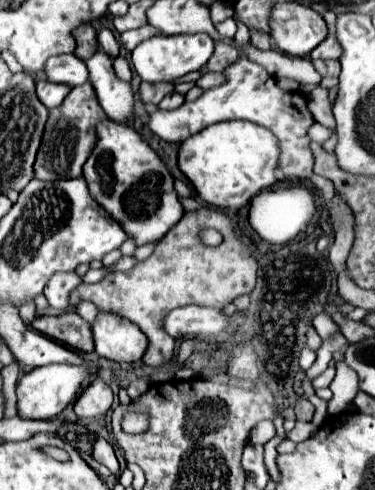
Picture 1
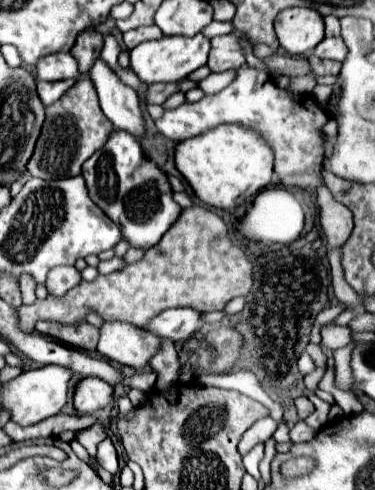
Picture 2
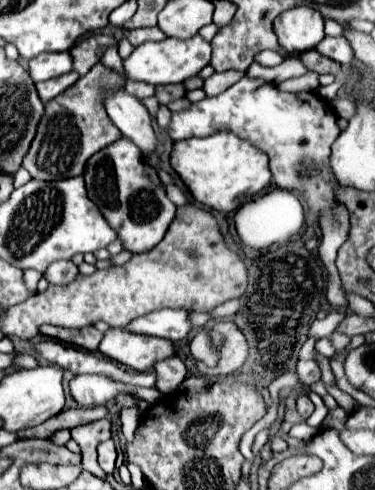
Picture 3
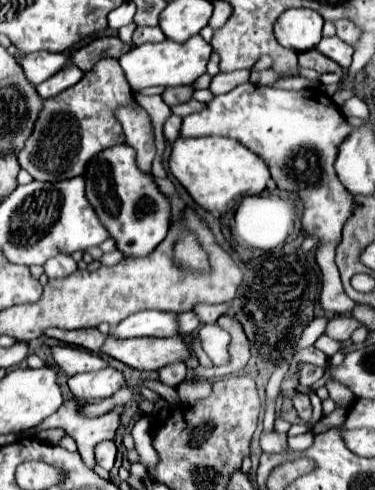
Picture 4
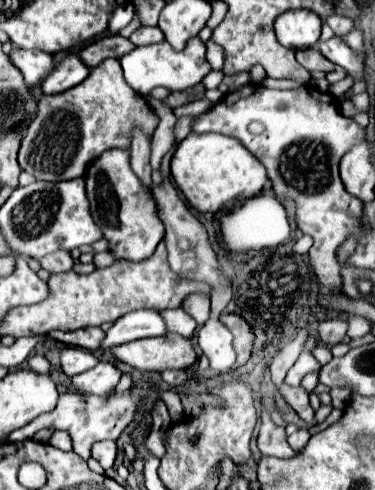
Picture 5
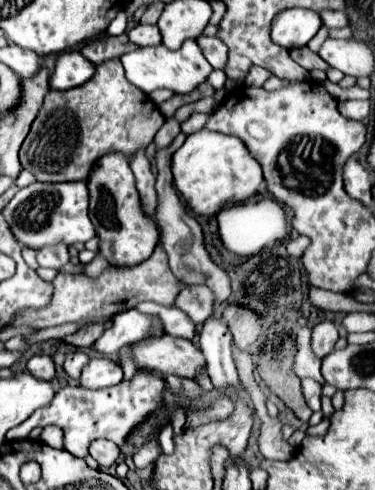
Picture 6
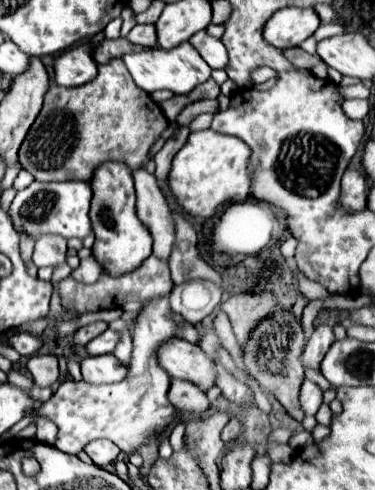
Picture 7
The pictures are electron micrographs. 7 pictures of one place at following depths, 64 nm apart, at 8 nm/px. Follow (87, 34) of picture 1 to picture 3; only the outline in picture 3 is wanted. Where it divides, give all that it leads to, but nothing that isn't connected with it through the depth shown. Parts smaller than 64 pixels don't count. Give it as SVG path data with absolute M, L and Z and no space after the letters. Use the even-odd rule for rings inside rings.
M92 34L88 38L84 38L82 42L78 42L70 54L72 54L72 60L74 60L74 70L84 76L94 64L100 62L104 50L110 46L110 44L116 44L116 40L112 36L104 36L104 34Z

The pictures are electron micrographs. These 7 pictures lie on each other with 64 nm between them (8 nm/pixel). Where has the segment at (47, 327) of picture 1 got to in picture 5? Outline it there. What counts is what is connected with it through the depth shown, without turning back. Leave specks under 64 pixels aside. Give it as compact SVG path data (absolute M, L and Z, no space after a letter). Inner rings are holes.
M80 328L80 330L74 330L74 332L52 330L50 336L56 338L56 340L60 340L60 342L64 342L64 344L96 352L102 346L102 340L104 340L106 334L100 328Z

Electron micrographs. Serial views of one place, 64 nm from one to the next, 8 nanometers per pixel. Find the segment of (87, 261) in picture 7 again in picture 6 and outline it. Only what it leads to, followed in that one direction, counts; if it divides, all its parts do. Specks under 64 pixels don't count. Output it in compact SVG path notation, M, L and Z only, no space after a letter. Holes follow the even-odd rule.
M96 254L94 260L86 266L86 272L84 272L84 274L88 274L88 276L98 276L106 266L108 266L108 260L106 260L102 254Z

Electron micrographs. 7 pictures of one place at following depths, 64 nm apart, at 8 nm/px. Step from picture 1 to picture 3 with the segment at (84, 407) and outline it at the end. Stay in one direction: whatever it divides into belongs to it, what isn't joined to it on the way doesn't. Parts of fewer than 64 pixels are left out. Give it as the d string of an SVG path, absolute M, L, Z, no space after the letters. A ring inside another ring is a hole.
M80 374L70 382L70 392L80 408L96 408L96 406L106 406L112 402L120 392L128 394L140 394L142 400L148 400L150 404L158 402L162 394L158 390L148 390L148 388L134 388L134 386L124 386L114 380L106 380L106 376L100 374Z

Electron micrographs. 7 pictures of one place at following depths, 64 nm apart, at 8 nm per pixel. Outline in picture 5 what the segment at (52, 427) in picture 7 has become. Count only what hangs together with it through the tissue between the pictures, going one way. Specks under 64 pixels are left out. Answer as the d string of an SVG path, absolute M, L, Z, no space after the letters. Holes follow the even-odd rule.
M56 430L54 436L52 436L52 440L50 440L50 444L56 446L56 448L60 448L60 450L72 450L72 438L68 436L68 432Z

